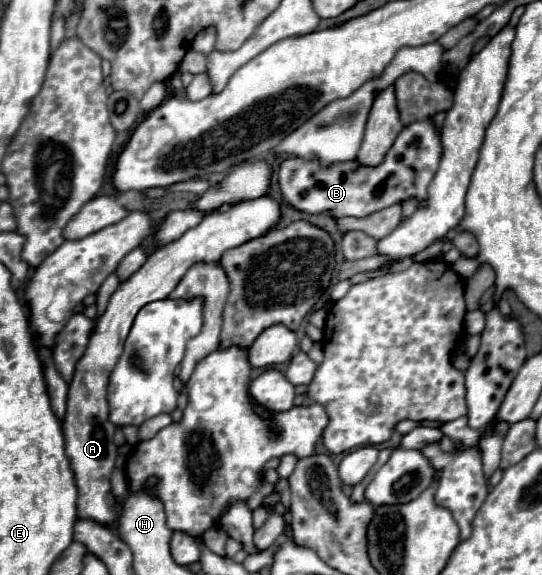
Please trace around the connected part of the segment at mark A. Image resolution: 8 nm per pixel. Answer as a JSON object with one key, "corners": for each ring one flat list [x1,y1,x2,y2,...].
{"corners":[[259,197,253,201,239,203,231,207,227,213,207,215,199,225,185,231,179,239,157,247,147,261,109,297,107,309,103,315,95,319,93,333,89,337,87,349,83,357,75,365,73,379,69,383,67,393,67,413,63,417,63,433,65,433,65,453,71,459,71,469,75,473,79,499,77,499,77,519,91,519,99,525,113,525,119,517,119,505,111,493,111,473,117,457,117,445,113,441,115,425,109,421,107,407,107,381,109,373,117,365,121,355,121,347,129,327,133,323,133,315,153,299,165,299,187,273,193,263,199,261,217,261,227,249,233,249,249,239,255,239,275,227,279,219,279,205,269,197]]}

